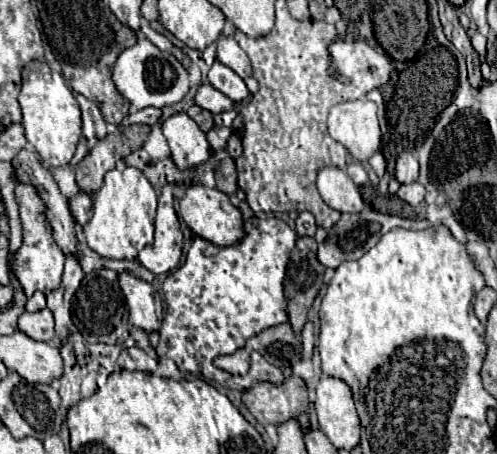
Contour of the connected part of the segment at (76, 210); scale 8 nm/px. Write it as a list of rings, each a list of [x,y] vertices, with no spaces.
[[[79,192],[77,196],[73,196],[69,200],[69,210],[71,210],[71,216],[75,218],[75,222],[85,226],[89,222],[89,218],[91,218],[91,212],[93,212],[91,210],[91,198],[89,198],[89,194]]]

